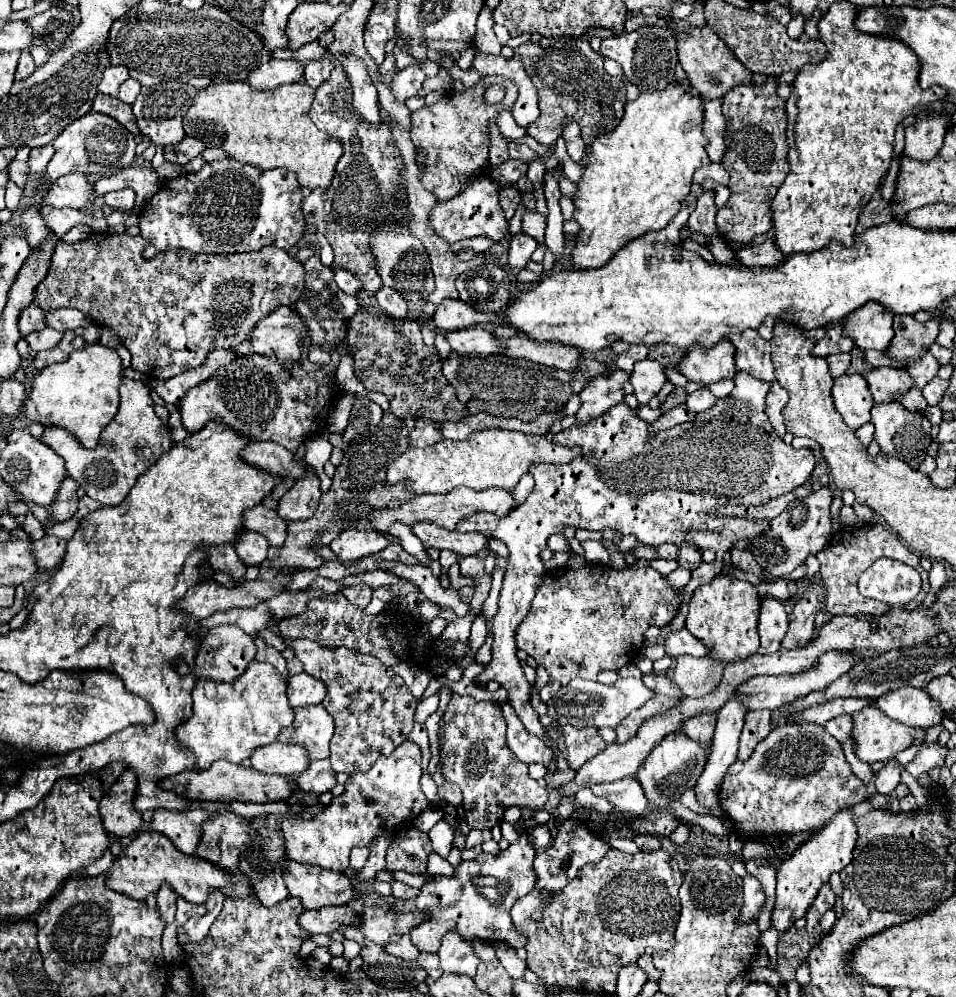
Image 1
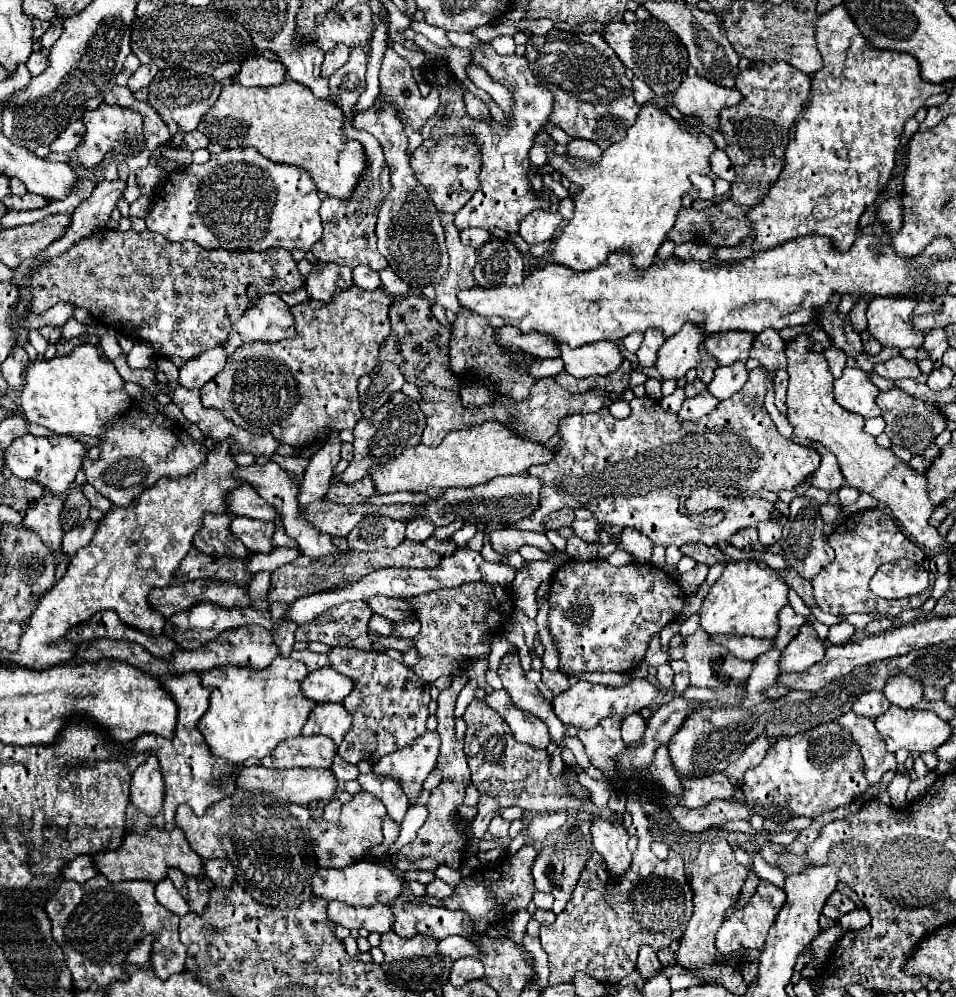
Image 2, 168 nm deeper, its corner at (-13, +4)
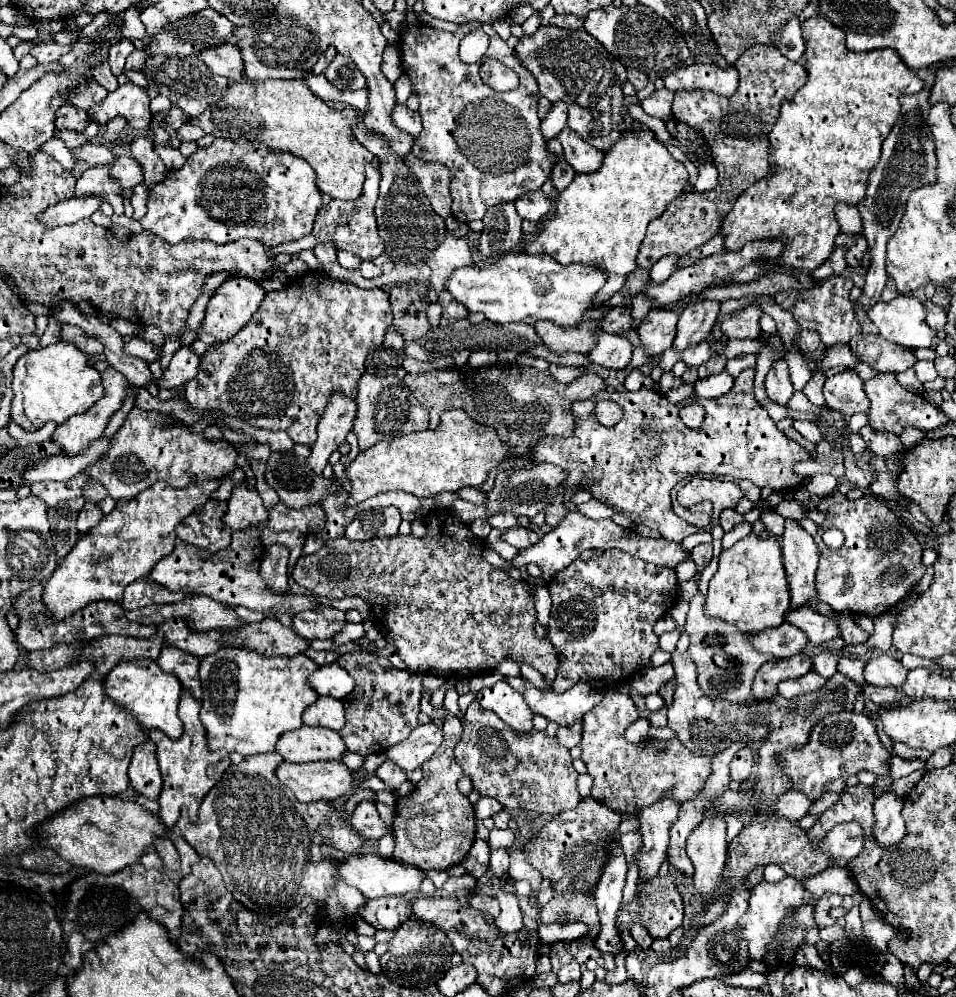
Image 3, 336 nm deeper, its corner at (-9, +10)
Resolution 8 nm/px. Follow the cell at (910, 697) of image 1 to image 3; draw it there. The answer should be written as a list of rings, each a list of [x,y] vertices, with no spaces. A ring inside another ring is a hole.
[[[891,653],[875,655],[865,663],[863,673],[869,685],[875,685],[875,687],[901,687],[903,685],[907,677],[907,669],[897,659],[887,657],[887,655]]]

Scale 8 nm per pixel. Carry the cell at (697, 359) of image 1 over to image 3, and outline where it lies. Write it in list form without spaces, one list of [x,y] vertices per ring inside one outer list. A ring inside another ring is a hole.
[[[747,305],[741,311],[719,315],[719,323],[723,329],[723,335],[729,339],[757,339],[761,337],[761,325],[759,319],[763,315],[763,309],[759,305]]]

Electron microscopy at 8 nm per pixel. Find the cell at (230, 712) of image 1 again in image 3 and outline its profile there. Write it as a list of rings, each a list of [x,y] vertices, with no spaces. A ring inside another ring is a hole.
[[[227,647],[203,657],[199,667],[203,685],[201,721],[207,729],[209,747],[213,751],[237,751],[243,757],[271,753],[283,733],[303,727],[301,713],[319,699],[307,681],[317,667],[319,665],[303,653],[269,659],[251,649]]]

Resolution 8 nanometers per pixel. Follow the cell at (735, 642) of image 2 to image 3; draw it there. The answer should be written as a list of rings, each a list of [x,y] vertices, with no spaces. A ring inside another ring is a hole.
[[[783,621],[783,625],[775,629],[765,629],[757,633],[751,643],[761,653],[771,653],[777,659],[789,659],[801,653],[807,647],[809,639],[799,627],[791,625],[789,621]]]

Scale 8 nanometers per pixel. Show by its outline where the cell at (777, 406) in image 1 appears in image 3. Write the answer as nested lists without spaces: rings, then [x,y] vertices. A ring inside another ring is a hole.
[[[783,359],[771,365],[771,371],[765,377],[765,391],[767,391],[767,397],[779,405],[785,405],[791,399],[793,387],[791,387],[787,363]]]

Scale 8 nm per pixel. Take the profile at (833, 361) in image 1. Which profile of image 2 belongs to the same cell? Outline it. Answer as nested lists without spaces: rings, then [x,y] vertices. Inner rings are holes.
[[[829,347],[827,351],[823,351],[825,353],[825,357],[827,357],[827,361],[829,361],[829,367],[831,367],[831,373],[835,375],[835,377],[839,377],[841,373],[843,373],[843,369],[847,367],[847,353],[843,353],[841,349],[837,349],[837,347]]]

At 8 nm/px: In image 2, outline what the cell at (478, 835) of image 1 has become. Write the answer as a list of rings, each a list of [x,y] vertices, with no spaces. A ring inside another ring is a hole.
[[[493,817],[493,821],[489,823],[489,833],[493,835],[493,837],[505,837],[507,835],[507,829],[509,829],[509,821],[505,821],[503,817]]]

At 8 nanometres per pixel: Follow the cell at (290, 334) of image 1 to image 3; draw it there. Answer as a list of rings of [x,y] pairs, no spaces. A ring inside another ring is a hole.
[[[233,275],[227,281],[223,281],[207,303],[205,319],[199,327],[197,341],[193,341],[191,349],[195,349],[197,355],[203,355],[209,345],[231,339],[253,317],[253,313],[259,309],[261,301],[263,301],[263,297],[265,297],[265,291],[261,289],[261,285],[257,281],[249,281],[247,277],[241,277],[241,275]]]

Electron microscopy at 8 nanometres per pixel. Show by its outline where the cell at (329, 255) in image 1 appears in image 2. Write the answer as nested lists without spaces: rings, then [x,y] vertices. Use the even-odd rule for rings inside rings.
[[[225,149],[211,155],[207,163],[189,165],[185,169],[169,173],[165,187],[155,195],[153,207],[145,217],[147,229],[161,233],[169,241],[195,241],[203,249],[229,249],[229,251],[265,251],[271,247],[283,247],[287,251],[309,251],[323,235],[319,219],[321,199],[317,197],[317,185],[309,171],[295,165],[273,163],[257,149]]]

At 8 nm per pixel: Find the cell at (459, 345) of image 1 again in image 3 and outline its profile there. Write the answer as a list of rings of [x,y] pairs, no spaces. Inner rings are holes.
[[[537,321],[535,331],[543,339],[543,343],[557,353],[577,351],[589,355],[589,349],[593,349],[593,341],[597,341],[599,325],[595,321],[589,321],[581,325],[581,329],[561,329],[551,321]]]

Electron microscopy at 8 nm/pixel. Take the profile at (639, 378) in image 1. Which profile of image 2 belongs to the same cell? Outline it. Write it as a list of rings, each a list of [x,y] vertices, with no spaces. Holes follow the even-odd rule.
[[[687,323],[677,335],[667,339],[659,349],[659,357],[655,369],[661,373],[663,381],[681,379],[685,373],[699,365],[697,347],[703,343],[703,333],[695,325]]]

